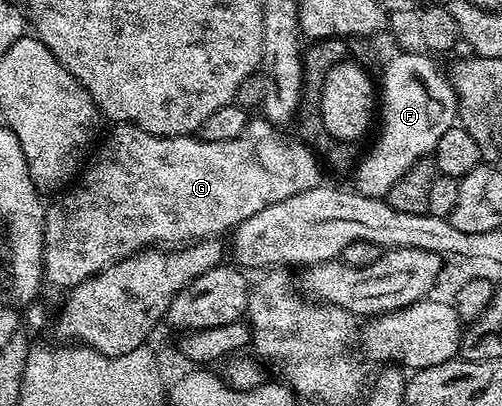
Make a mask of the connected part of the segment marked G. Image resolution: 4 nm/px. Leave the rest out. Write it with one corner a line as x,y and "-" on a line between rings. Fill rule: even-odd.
262,116
252,117
250,121
248,121
247,127
243,130
243,134
241,136
237,136
233,140
221,140
220,142
206,142
204,138
200,138
198,136
188,136
186,134
178,134
177,136
173,136
172,138
166,138
165,136
157,136
156,134
150,134
149,132
145,132
141,128
137,128
136,126
128,126
126,124
119,124
114,127
115,130
111,135
107,138
107,143
103,146
103,151
99,154
99,162
95,162
91,167
88,165
86,169
82,171
81,177
78,179
77,184
72,185
70,188
64,189
62,193
58,195
55,199
56,202
46,207
44,216
43,216
43,273
45,275
46,281
48,283
51,282
55,286
64,286
64,288
70,288
72,286
80,286
81,283
85,281
86,278
93,277
94,274
100,274
100,272
105,269
106,266
112,266
115,262
119,262
122,258
128,258
130,254
137,254
140,250
145,250
151,247
155,248
178,248
180,246
185,246
193,242
201,242
204,238
219,238
223,236
223,233
234,231
236,226
240,226
245,220
249,220
249,216
257,216
257,212
261,212
261,208
269,208
269,204
277,204
281,200
289,200
289,196
297,196
297,192
305,192
309,188
313,188
314,186
320,185
321,178
319,178
319,166
321,170
321,162
317,157
314,150
311,149
310,146
305,142
300,142
298,137
291,136
291,138
286,138
283,135
284,131
280,129
280,127
275,126
271,122
268,122
266,118

